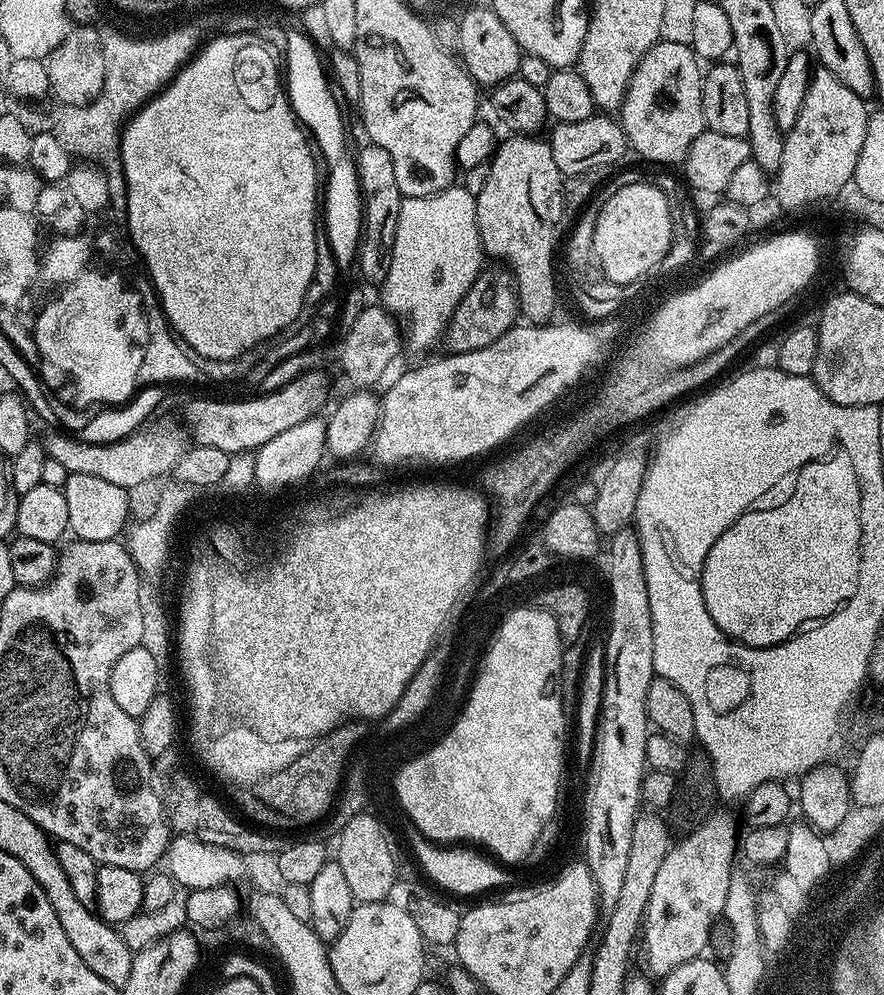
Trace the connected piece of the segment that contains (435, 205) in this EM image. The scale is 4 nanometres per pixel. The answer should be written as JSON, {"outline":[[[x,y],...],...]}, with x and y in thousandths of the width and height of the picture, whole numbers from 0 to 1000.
{"outline":[[[512,187],[503,193],[490,197],[454,200],[450,211],[450,231],[446,235],[446,247],[441,259],[441,271],[432,286],[434,292],[433,309],[445,318],[462,321],[459,326],[459,346],[471,354],[480,354],[499,345],[507,321],[514,316],[518,304],[532,291],[534,282],[543,276],[549,264],[550,254],[543,247],[543,236],[538,226],[538,199],[525,188]]]}

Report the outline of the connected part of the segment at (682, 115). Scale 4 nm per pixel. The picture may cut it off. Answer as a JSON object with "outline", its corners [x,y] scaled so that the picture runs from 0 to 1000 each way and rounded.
{"outline":[[[748,39],[722,62],[699,110],[699,124],[712,150],[738,165],[768,166],[778,154],[781,143],[799,131],[794,115],[795,85],[794,64],[782,47]]]}

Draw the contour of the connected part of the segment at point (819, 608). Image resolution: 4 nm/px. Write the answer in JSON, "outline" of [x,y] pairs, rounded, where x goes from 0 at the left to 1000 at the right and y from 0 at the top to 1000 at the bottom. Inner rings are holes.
{"outline":[[[950,452],[945,456],[938,456],[925,462],[917,462],[899,475],[900,487],[896,490],[891,503],[878,507],[874,511],[860,511],[840,515],[840,517],[814,538],[812,545],[803,553],[803,557],[796,566],[792,588],[794,589],[794,601],[799,605],[799,613],[803,621],[827,642],[847,650],[865,653],[877,652],[886,648],[888,644],[900,638],[911,629],[920,625],[931,625],[938,619],[950,614],[960,603],[964,602],[966,593],[971,589],[971,581],[975,574],[975,536],[973,533],[973,480],[968,477],[964,467],[963,457],[958,453]]]}

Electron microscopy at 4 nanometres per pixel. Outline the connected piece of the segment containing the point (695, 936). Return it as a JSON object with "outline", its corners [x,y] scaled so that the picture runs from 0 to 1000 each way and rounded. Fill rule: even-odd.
{"outline":[[[807,818],[786,832],[784,836],[777,837],[773,841],[770,846],[761,847],[759,854],[753,858],[752,864],[749,866],[749,871],[744,874],[744,879],[740,882],[740,894],[735,894],[735,907],[731,911],[729,916],[729,928],[726,930],[726,949],[729,945],[729,969],[734,973],[732,976],[736,979],[744,979],[743,982],[750,983],[757,978],[762,976],[767,971],[771,971],[776,967],[795,962],[798,960],[796,952],[801,949],[801,944],[805,941],[805,932],[818,922],[818,911],[821,906],[821,896],[825,893],[825,887],[830,883],[830,877],[828,877],[828,867],[831,866],[833,860],[835,864],[835,836],[833,840],[833,828],[824,820],[813,820],[813,818]]]}

